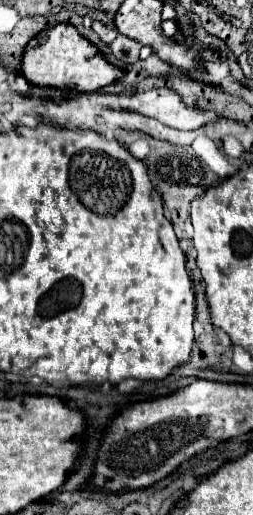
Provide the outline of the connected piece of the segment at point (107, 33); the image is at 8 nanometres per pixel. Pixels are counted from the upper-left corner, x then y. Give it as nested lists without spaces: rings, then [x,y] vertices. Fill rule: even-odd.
[[[93,21],[93,31],[99,35],[99,39],[101,39],[105,45],[109,45],[109,43],[117,37],[117,31],[115,31],[115,29],[105,27],[105,25],[99,23],[99,21]]]

